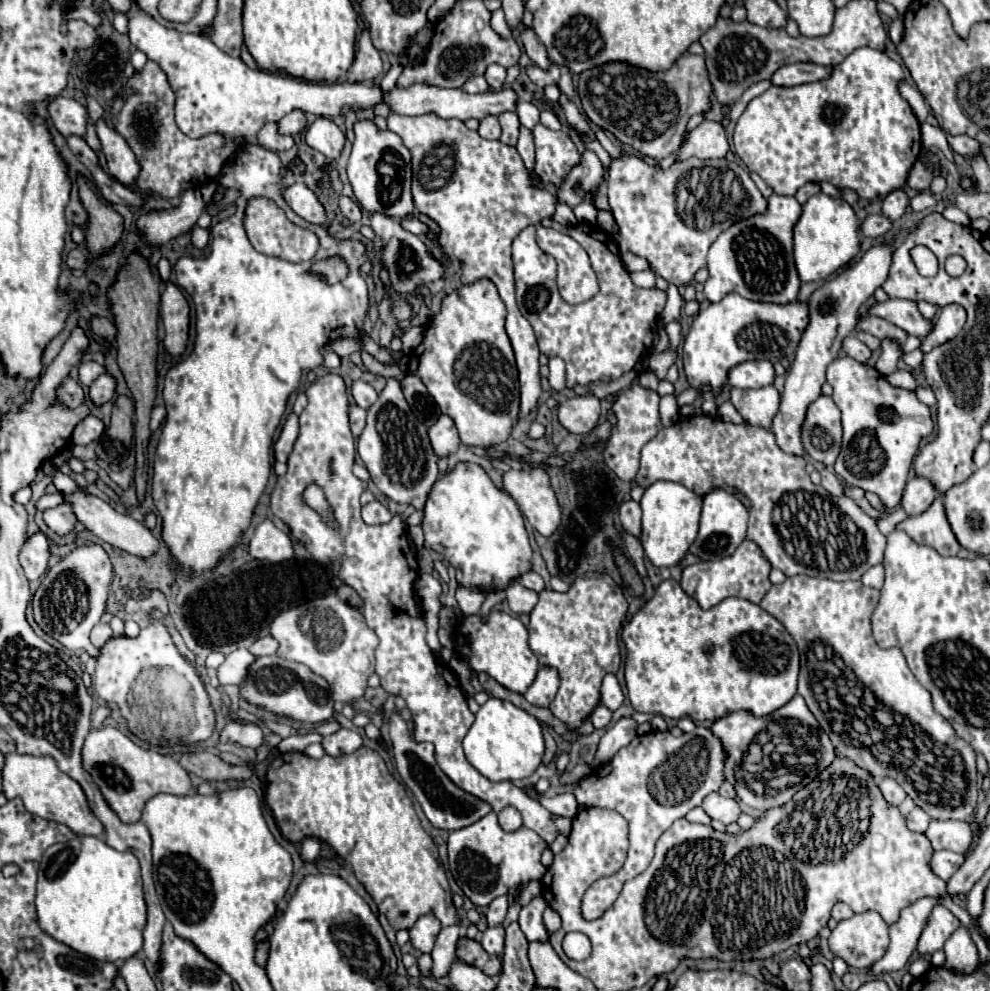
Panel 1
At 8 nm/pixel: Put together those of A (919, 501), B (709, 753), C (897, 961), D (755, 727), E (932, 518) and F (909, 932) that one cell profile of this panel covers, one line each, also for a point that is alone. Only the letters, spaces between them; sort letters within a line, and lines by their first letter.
A
B
C F
D
E

